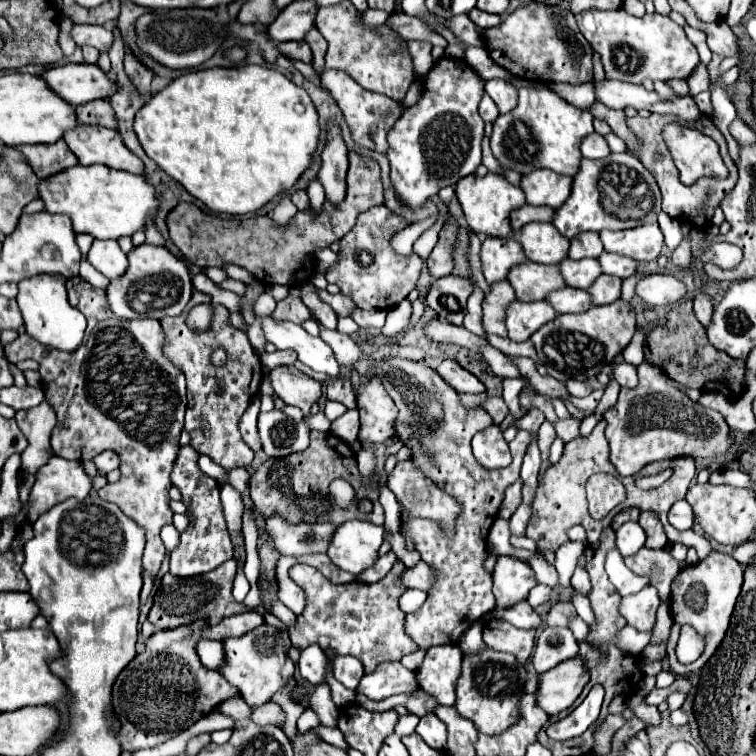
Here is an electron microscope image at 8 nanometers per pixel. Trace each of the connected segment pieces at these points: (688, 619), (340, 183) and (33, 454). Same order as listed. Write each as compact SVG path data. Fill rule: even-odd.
M710 552L710 556L700 560L696 564L696 568L694 566L686 566L672 580L670 610L672 610L674 626L672 626L672 634L670 634L670 640L668 640L668 660L670 660L670 668L676 674L686 676L690 672L700 672L700 668L716 652L716 648L722 642L722 638L726 634L726 628L730 624L730 616L732 616L732 610L734 610L734 604L736 604L736 598L738 598L740 586L742 586L742 574L744 574L744 566L738 564L732 556L720 554L720 552ZM684 624L690 624L704 638L704 644L706 644L702 656L696 662L692 662L692 664L680 664L676 654L674 654L676 642L678 642L678 634L680 634L680 628Z
M332 126L328 132L328 142L322 152L322 168L318 180L324 186L326 200L340 204L346 196L346 172L348 172L348 152L340 138L340 128Z
M44 400L32 410L18 410L16 422L18 428L24 432L24 436L28 438L28 446L22 452L22 468L28 474L36 474L38 468L52 458L50 432L56 424L56 412Z

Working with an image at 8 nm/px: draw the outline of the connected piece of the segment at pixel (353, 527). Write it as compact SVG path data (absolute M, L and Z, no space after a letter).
M348 520L336 528L328 548L328 558L338 568L360 574L376 562L382 534L382 526L374 526L366 520Z

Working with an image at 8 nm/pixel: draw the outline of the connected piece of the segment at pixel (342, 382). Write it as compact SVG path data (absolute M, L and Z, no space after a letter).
M342 368L340 378L328 384L326 396L328 396L328 400L336 400L336 402L344 404L348 410L356 408L356 396L354 396L352 384L350 384L350 368Z

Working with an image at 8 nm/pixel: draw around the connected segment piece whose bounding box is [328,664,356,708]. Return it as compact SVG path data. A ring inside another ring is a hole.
M328 664L328 686L330 686L330 690L332 690L332 700L334 700L340 708L356 702L356 692L354 692L354 690L348 690L346 686L342 686L342 684L332 676L332 666L330 666L330 664Z

